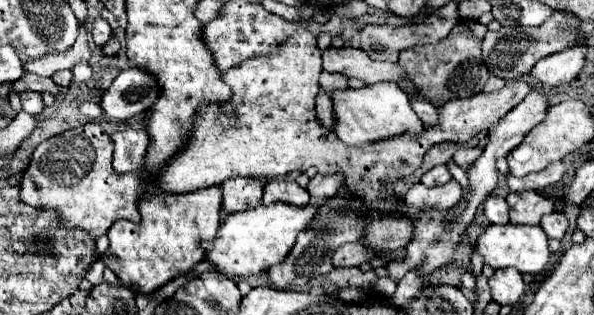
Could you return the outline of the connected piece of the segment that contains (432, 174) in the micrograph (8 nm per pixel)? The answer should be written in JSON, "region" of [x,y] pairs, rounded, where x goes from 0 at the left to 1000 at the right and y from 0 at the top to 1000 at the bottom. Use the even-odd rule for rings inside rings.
{"region":[[[736,524],[729,530],[726,543],[719,543],[712,562],[709,562],[709,581],[719,587],[719,594],[736,594],[736,587],[749,587],[759,575],[759,549],[753,537],[753,524]]]}

